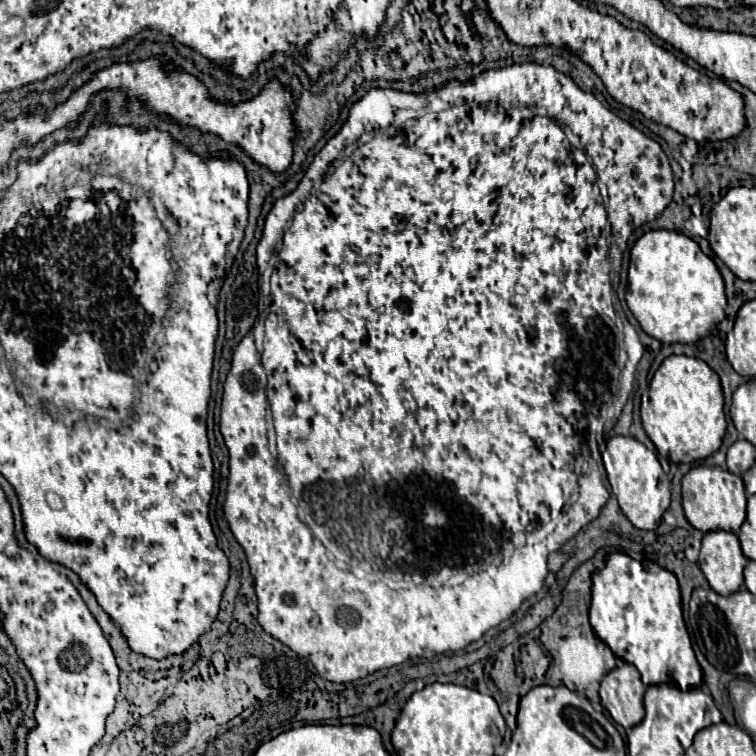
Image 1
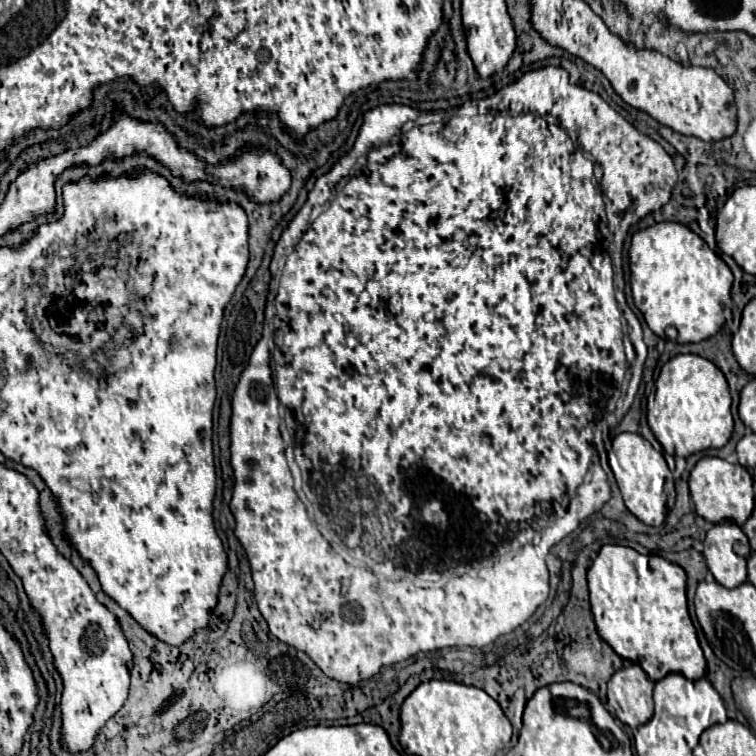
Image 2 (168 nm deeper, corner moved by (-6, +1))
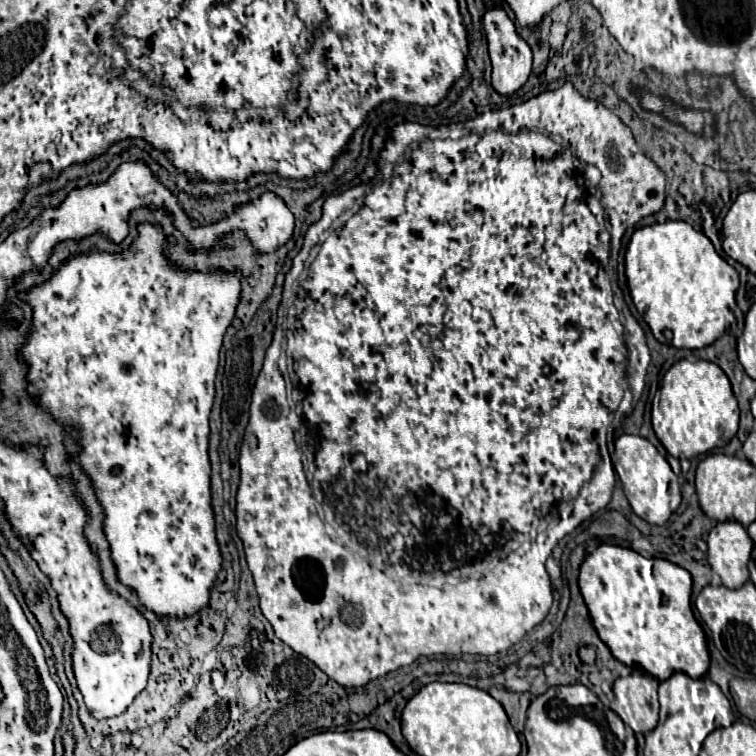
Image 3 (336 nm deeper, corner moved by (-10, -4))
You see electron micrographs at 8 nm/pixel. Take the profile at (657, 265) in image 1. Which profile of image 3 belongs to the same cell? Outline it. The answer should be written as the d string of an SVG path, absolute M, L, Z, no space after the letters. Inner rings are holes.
M667 220L663 224L651 224L651 226L643 226L639 230L633 232L631 240L629 240L629 246L627 246L627 252L625 252L625 276L627 276L627 288L629 288L629 294L631 294L631 300L637 308L637 312L643 316L643 320L649 324L653 336L661 342L661 344L669 344L669 346L675 346L675 348L689 348L689 350L697 350L697 348L705 348L709 344L713 344L723 332L725 328L735 320L735 316L731 314L731 308L735 308L735 294L739 288L739 274L733 266L729 266L713 248L711 240L695 230L691 224L683 222L683 220Z

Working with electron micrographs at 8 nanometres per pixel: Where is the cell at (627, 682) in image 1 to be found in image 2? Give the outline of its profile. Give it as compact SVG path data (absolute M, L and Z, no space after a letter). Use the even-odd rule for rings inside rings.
M639 663L625 665L607 683L608 711L631 729L647 723L654 713L654 685Z

